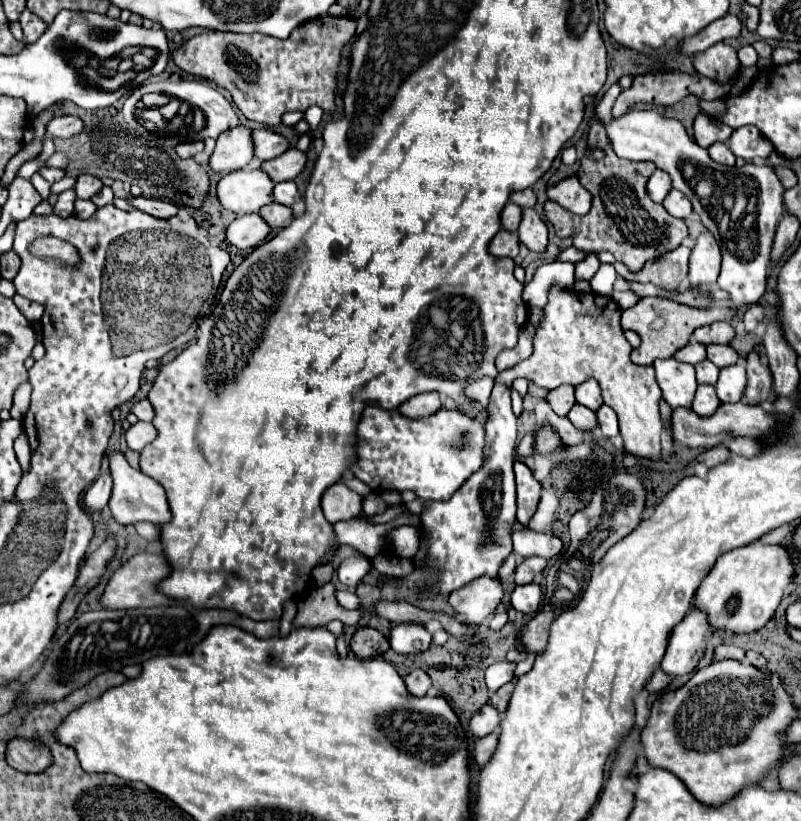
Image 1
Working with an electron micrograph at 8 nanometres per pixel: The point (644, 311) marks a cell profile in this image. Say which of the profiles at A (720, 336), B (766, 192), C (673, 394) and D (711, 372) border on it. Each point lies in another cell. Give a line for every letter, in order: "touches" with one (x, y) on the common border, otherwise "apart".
A: touches (708, 324)
B: touches (730, 306)
C: touches (660, 358)
D: apart

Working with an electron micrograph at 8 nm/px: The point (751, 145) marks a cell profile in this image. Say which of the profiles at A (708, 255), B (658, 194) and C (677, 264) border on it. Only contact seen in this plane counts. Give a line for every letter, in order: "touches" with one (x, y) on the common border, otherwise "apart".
A: apart
B: apart
C: apart

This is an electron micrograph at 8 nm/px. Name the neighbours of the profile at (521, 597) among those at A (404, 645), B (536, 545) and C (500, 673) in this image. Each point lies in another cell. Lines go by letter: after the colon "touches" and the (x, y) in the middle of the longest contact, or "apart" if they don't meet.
A: apart
B: apart
C: apart

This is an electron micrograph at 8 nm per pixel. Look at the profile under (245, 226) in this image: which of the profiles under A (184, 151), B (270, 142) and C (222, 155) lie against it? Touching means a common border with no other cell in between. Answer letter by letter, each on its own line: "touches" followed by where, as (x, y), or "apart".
A: apart
B: apart
C: apart

